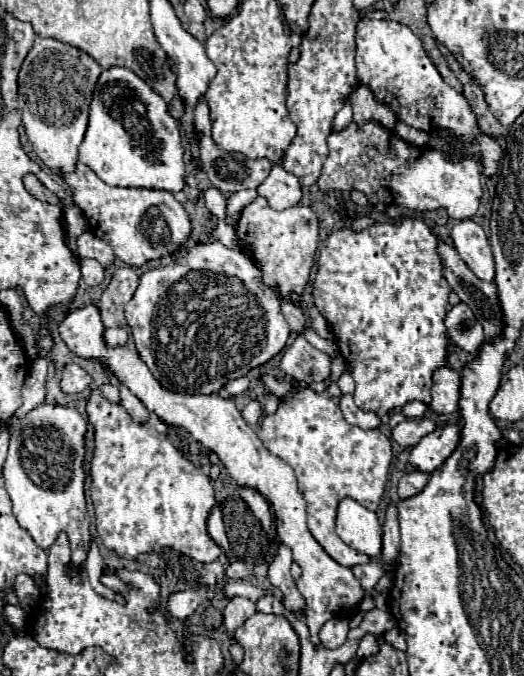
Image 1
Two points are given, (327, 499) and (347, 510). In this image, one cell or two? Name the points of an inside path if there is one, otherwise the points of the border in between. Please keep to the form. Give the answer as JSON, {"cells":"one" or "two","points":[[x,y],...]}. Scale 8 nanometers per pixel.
{"cells":"two","points":[[356,549],[346,545],[336,533],[335,520],[339,500],[343,499],[343,496],[350,496],[354,501],[364,505],[364,507],[375,510]]}

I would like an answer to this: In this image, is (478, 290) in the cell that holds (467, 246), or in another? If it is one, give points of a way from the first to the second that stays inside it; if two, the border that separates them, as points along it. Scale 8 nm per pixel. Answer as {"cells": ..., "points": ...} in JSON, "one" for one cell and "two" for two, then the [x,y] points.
{"cells":"two","points":[[453,245],[458,255],[464,260],[464,263],[480,279],[484,281],[494,280]]}

